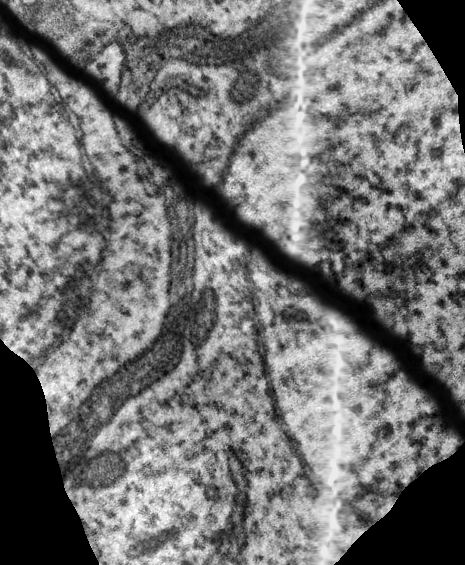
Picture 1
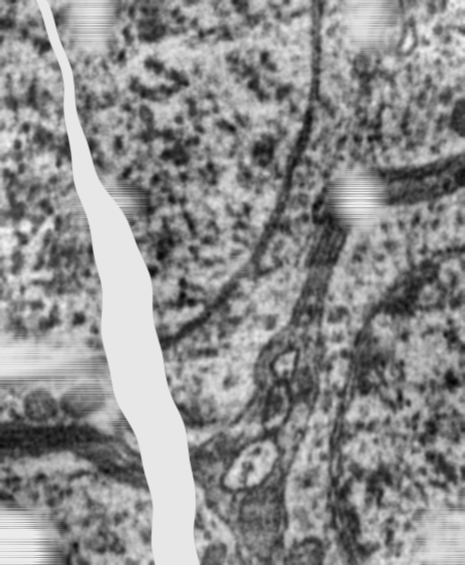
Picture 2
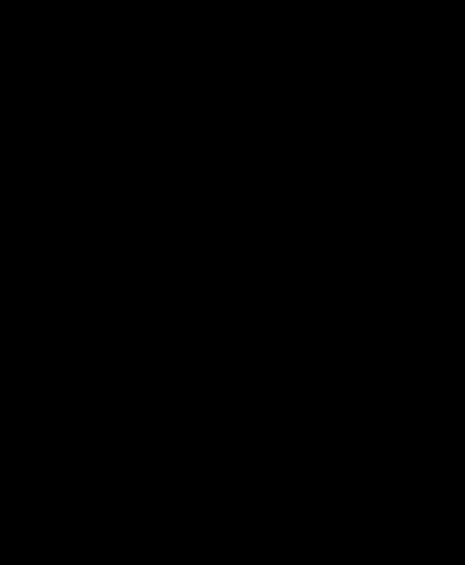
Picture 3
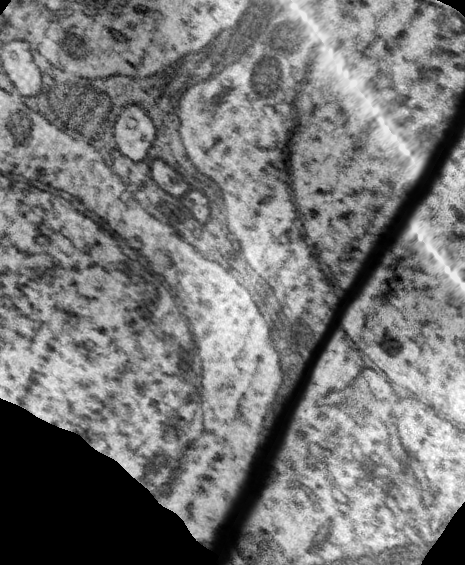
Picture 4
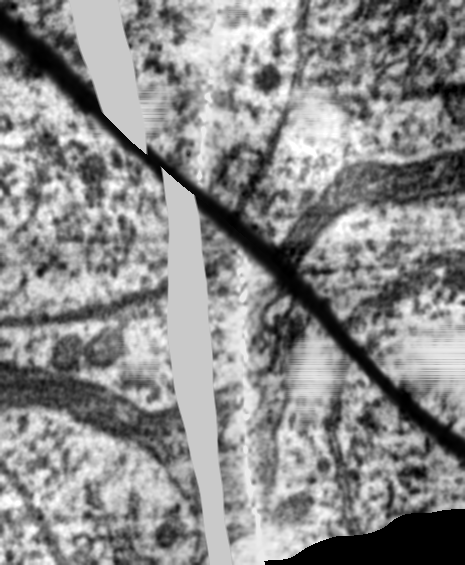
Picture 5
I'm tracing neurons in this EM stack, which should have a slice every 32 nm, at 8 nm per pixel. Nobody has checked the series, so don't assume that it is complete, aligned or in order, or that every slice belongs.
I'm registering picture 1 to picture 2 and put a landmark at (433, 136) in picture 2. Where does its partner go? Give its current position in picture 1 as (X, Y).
(133, 433)

